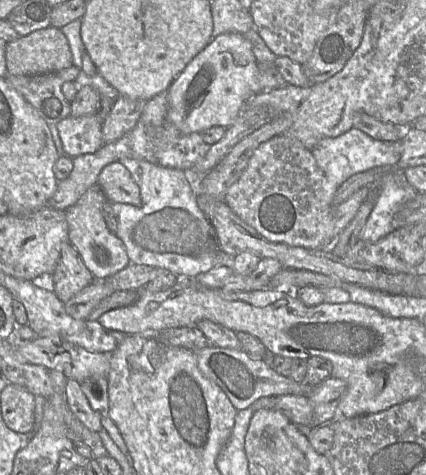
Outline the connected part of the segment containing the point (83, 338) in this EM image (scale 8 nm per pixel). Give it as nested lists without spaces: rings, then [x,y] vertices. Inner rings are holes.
[[[86,320],[84,330],[74,334],[50,336],[48,338],[62,338],[69,343],[80,346],[89,352],[113,353],[121,342],[128,336],[122,332],[105,329],[98,320]]]

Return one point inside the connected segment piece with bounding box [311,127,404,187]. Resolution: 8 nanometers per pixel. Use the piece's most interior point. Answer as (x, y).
(339, 158)

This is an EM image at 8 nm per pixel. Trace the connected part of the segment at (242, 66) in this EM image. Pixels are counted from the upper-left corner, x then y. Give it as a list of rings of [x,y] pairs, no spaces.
[[[235,32],[219,34],[169,87],[167,121],[184,134],[203,133],[212,126],[228,128],[249,99],[262,91],[259,73],[260,67],[248,39]]]

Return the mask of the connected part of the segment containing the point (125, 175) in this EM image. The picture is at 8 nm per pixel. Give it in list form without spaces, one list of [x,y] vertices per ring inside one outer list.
[[[113,162],[103,168],[98,185],[110,202],[141,205],[140,188],[130,171],[120,162]]]

